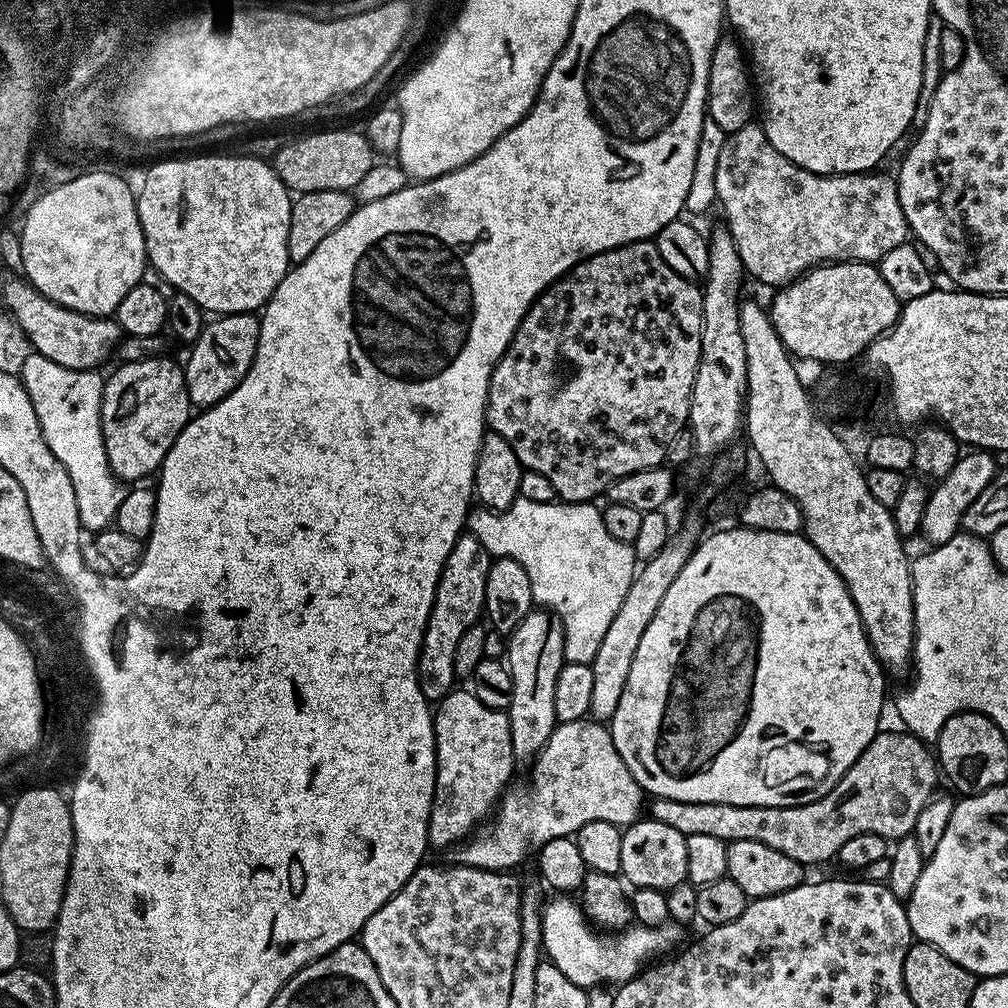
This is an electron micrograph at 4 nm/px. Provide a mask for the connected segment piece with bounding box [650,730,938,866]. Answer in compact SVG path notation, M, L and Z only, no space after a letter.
M899 731L877 732L870 746L862 750L854 766L846 769L830 792L808 805L771 808L656 798L650 804L651 819L671 826L683 836L711 834L726 842L762 842L762 846L782 850L786 858L794 858L805 866L820 864L831 856L839 857L842 846L850 838L858 838L858 834L878 834L895 842L911 833L918 814L922 814L922 806L937 791L938 777L938 760L933 749L911 732Z

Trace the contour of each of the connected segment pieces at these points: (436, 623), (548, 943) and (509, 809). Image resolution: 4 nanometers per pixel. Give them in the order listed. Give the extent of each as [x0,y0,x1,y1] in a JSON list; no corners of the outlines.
[[420,534,492,702],[542,898,680,990],[455,718,646,872]]

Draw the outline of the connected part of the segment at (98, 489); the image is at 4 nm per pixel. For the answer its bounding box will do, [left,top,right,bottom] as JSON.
[18,354,126,534]

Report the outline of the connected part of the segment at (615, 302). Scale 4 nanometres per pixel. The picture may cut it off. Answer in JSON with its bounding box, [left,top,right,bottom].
[484,240,703,504]

